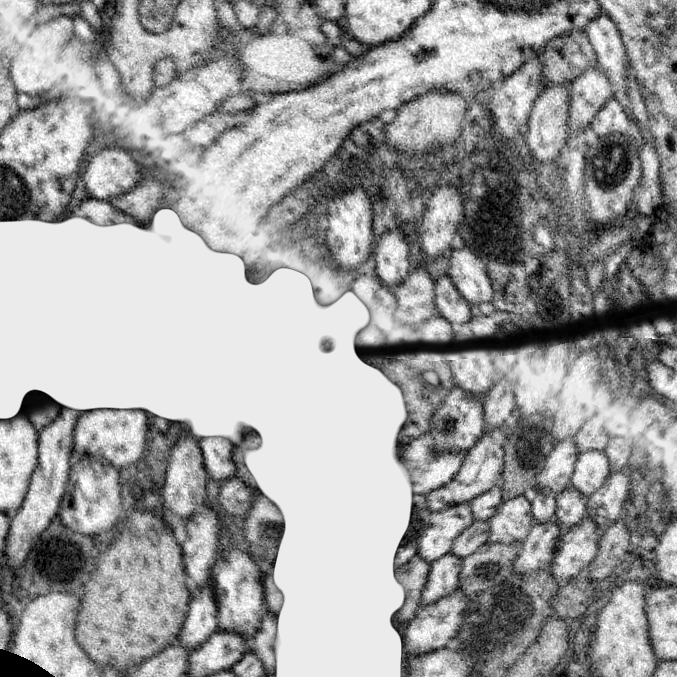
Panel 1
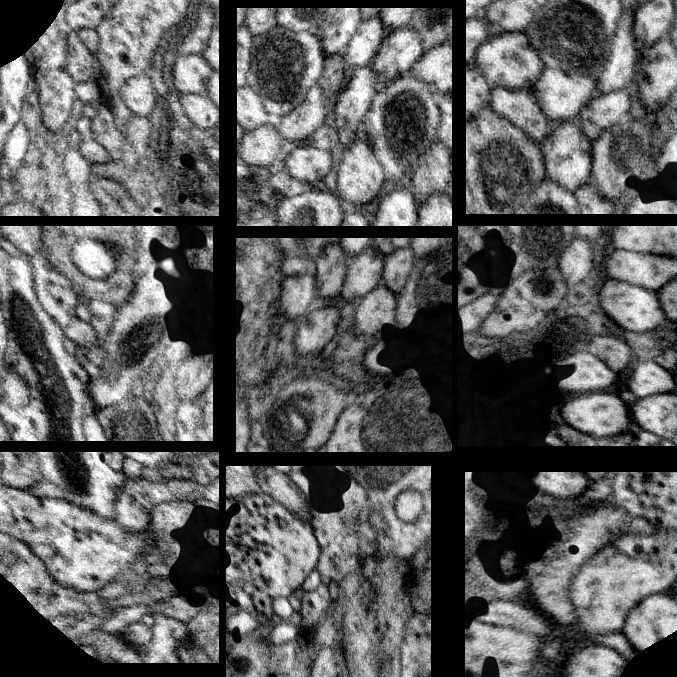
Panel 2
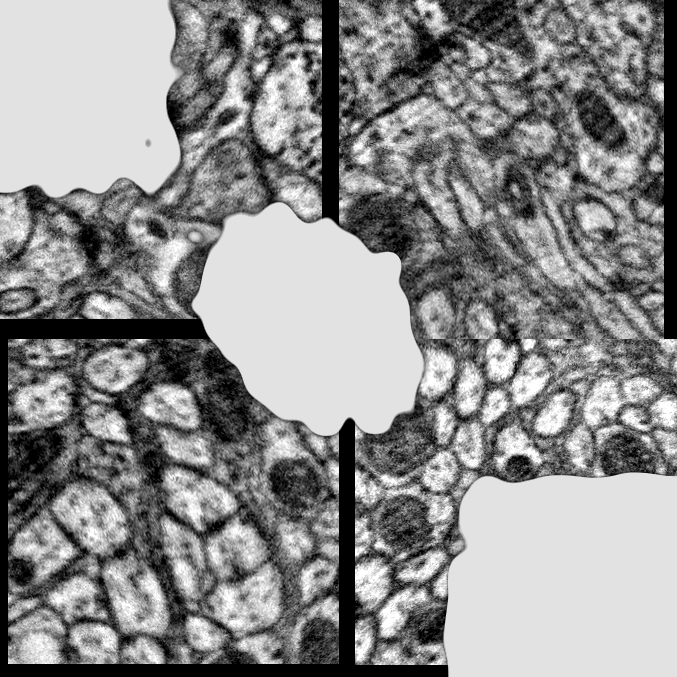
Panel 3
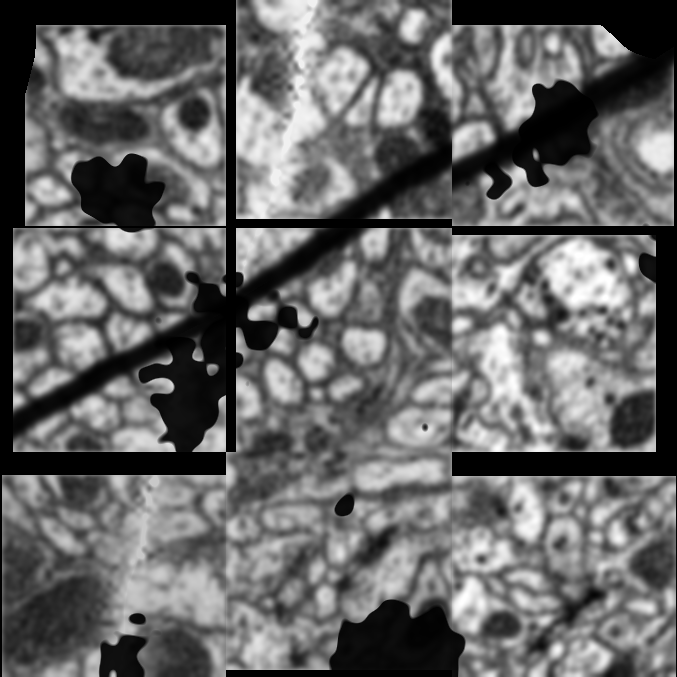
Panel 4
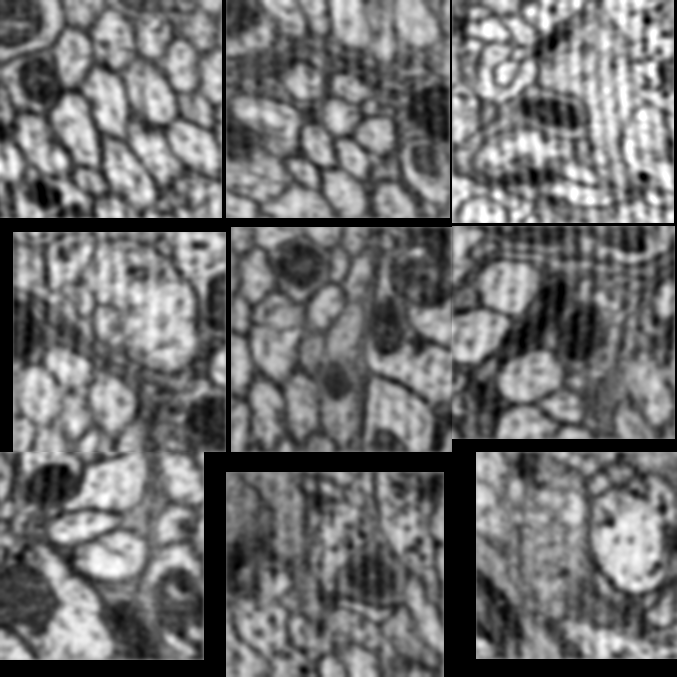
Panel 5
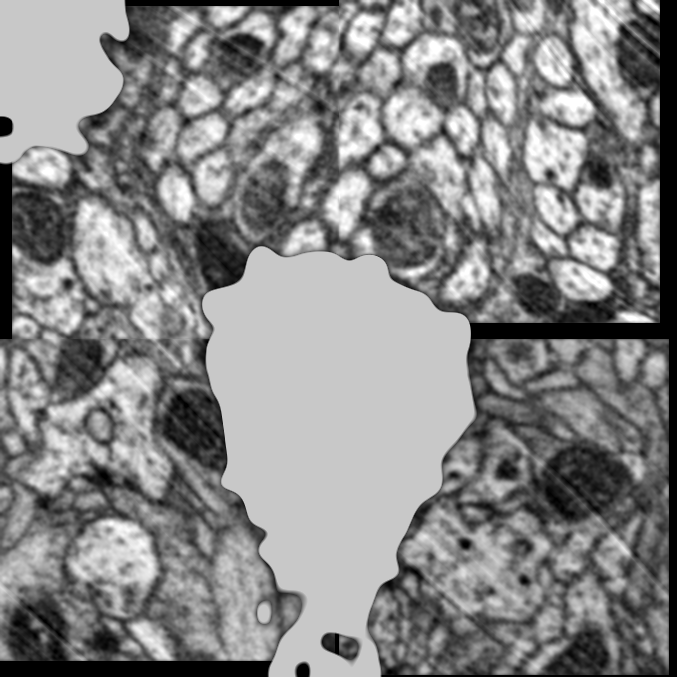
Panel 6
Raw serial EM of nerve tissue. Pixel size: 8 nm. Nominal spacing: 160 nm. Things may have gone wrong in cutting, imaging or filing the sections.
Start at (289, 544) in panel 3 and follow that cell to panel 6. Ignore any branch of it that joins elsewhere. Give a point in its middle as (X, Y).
(501, 87)

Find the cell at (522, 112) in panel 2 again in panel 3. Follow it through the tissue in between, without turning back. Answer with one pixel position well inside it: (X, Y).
(422, 567)

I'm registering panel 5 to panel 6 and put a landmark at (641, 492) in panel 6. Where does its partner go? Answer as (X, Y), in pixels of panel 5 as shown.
(316, 582)

